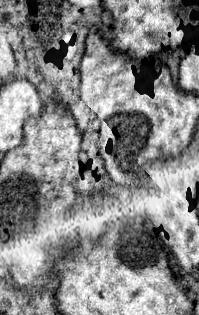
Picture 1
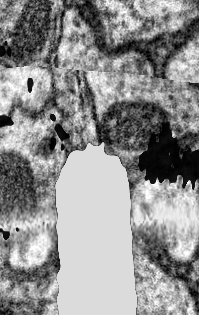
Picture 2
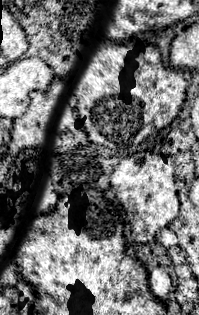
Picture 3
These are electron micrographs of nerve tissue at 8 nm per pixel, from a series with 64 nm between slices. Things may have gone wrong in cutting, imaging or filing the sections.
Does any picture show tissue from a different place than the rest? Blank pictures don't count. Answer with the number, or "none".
none

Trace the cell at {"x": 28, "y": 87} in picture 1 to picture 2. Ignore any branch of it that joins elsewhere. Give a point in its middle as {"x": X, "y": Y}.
{"x": 22, "y": 83}

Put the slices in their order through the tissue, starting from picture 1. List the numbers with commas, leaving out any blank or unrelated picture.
1, 3, 2

